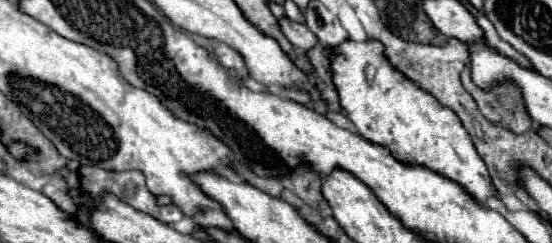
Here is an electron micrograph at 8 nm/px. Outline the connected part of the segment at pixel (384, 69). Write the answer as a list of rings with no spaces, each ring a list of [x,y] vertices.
[[[348,40],[340,44],[336,52],[336,56],[330,54],[330,64],[334,70],[334,84],[340,94],[340,104],[362,138],[386,148],[398,162],[424,166],[460,184],[480,204],[486,204],[488,198],[496,196],[486,164],[478,156],[458,116],[440,106],[432,94],[424,92],[394,70],[388,64],[380,42]]]

